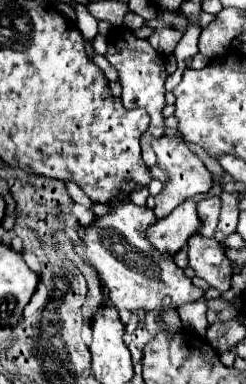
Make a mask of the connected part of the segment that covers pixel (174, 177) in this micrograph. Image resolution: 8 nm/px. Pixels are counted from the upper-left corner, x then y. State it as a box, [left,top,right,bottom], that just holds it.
[153,136,213,216]

